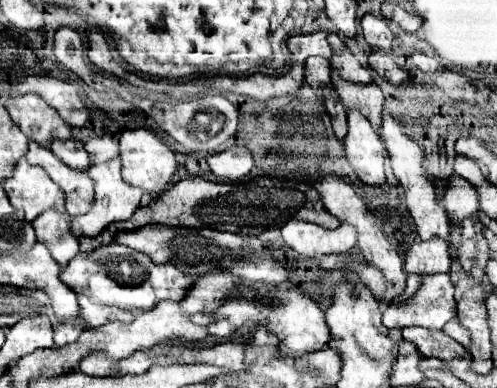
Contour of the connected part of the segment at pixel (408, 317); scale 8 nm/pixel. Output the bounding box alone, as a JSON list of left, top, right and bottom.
[384,274,456,330]

